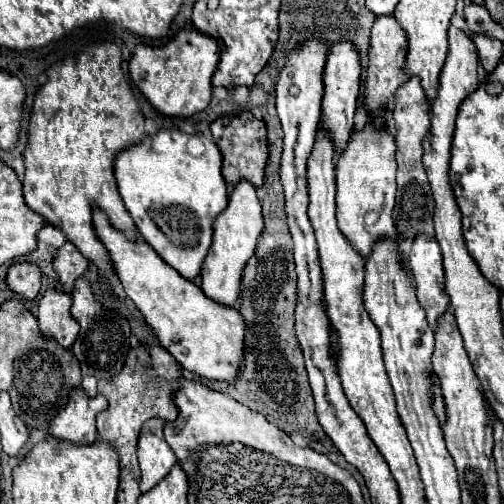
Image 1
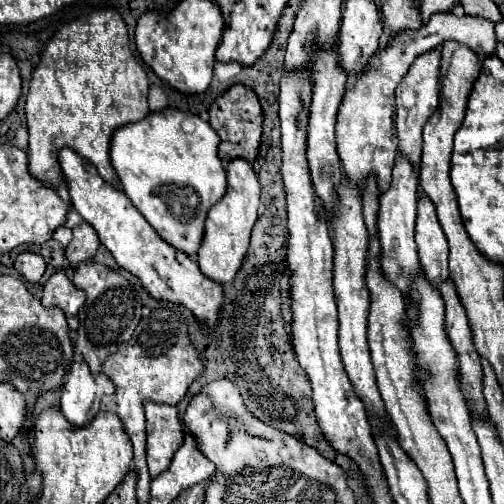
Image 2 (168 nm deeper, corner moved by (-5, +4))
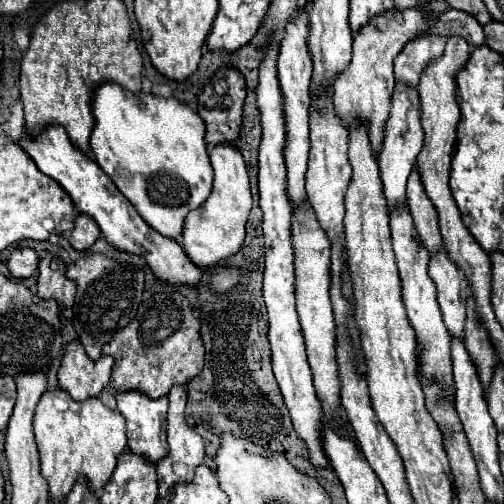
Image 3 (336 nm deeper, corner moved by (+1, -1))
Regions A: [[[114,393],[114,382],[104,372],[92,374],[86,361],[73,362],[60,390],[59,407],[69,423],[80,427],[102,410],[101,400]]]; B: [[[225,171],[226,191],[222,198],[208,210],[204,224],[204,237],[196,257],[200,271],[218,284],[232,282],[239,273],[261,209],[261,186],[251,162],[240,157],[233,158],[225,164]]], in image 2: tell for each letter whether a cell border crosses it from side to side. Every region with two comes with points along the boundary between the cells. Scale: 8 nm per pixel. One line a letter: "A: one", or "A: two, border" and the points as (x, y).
A: one
B: one

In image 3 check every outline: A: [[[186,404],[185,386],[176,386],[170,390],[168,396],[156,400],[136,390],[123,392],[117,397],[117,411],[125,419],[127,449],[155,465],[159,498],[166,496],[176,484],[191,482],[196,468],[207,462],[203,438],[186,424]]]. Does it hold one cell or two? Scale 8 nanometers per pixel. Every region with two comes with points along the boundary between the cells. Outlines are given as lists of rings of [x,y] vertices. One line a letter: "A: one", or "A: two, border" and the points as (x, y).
A: two, border (167, 396), (168, 409), (166, 412), (165, 432), (168, 451), (155, 465)

